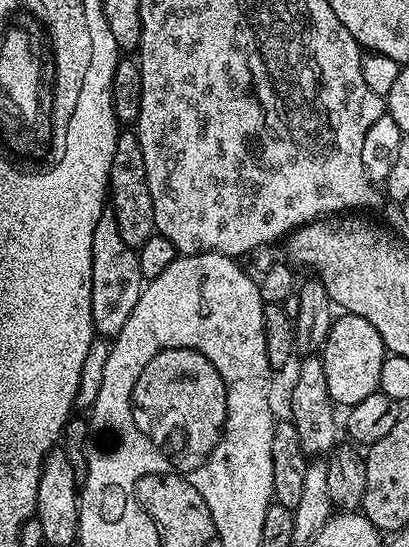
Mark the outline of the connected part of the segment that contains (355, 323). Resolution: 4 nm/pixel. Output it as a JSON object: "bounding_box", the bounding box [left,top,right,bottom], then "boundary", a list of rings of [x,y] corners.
{"bounding_box":[319,315,387,406],"boundary":[[[338,315],[327,334],[325,347],[319,352],[332,403],[337,406],[352,406],[363,402],[367,394],[378,391],[379,370],[383,370],[386,355],[387,349],[383,338],[379,338],[379,330],[375,330],[375,326],[367,322],[367,318]]]}

